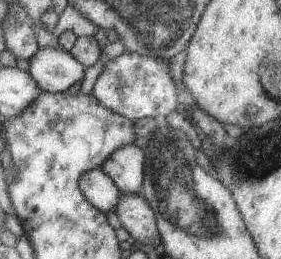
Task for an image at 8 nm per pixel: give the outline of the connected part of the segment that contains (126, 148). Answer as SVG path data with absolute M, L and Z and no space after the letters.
M129 143L116 148L102 160L100 169L113 181L120 193L141 193L143 151Z

